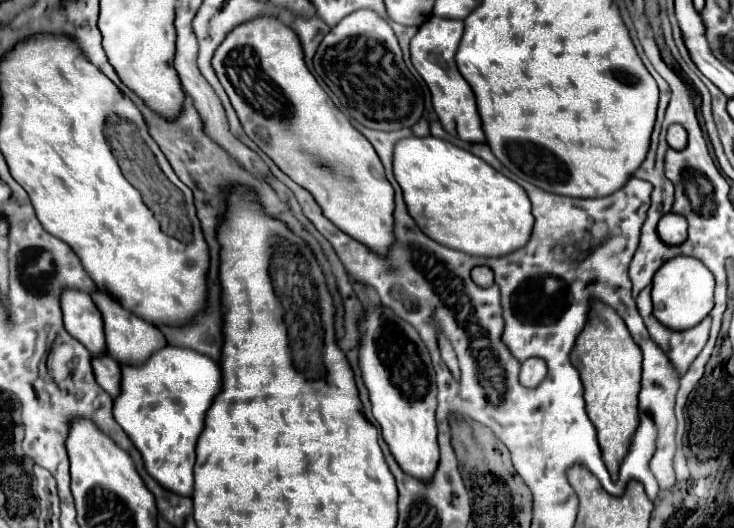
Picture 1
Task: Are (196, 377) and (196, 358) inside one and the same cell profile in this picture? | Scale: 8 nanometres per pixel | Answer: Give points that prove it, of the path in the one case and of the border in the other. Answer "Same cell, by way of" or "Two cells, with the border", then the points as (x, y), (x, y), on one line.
Same cell, by way of (196, 368)

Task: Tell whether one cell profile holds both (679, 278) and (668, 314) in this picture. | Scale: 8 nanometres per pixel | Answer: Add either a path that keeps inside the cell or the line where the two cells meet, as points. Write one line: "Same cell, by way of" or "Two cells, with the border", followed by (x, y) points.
Same cell, by way of (681, 298)

